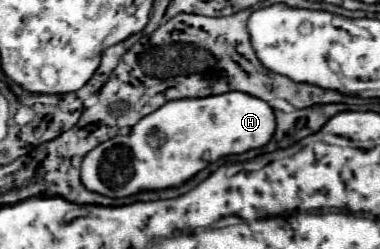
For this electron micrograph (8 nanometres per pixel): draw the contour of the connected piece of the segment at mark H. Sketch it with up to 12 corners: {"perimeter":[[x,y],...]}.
{"perimeter":[[248,93],[168,101],[82,161],[88,191],[180,187],[264,147]]}

